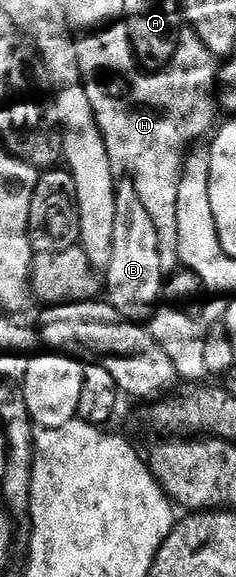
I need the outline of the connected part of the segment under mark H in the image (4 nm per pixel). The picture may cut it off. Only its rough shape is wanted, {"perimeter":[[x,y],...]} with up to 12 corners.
{"perimeter":[[127,23],[79,37],[106,150],[177,267],[180,169],[217,123],[218,58],[188,30],[145,70]]}

